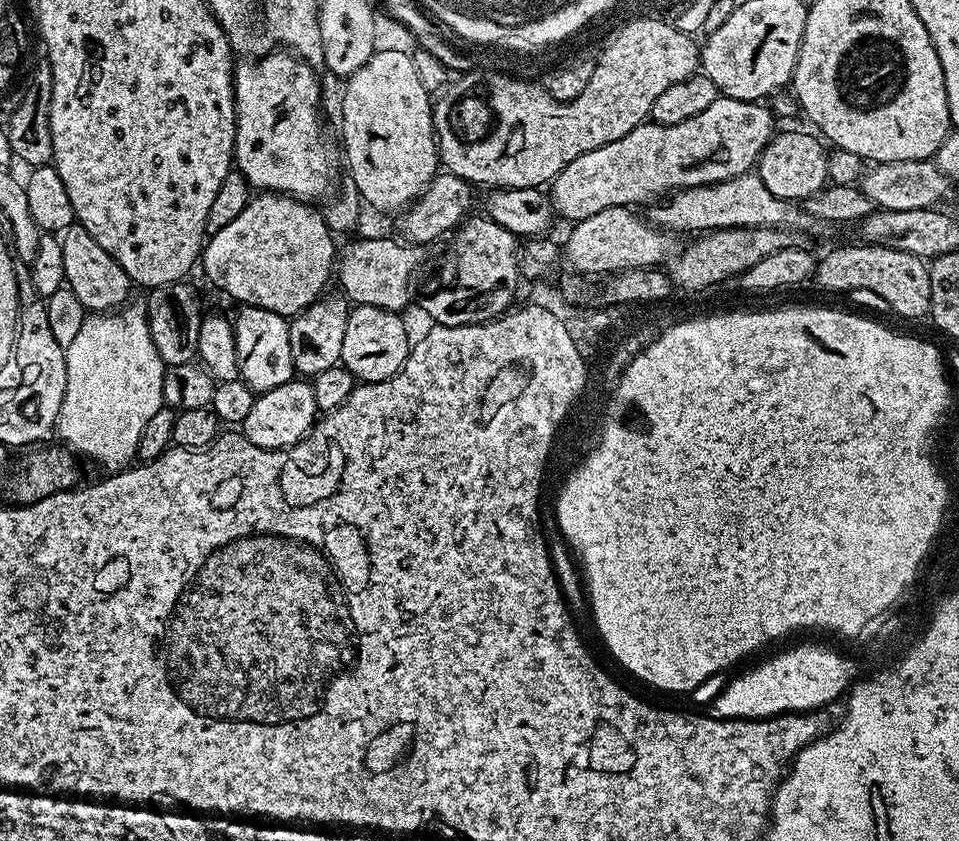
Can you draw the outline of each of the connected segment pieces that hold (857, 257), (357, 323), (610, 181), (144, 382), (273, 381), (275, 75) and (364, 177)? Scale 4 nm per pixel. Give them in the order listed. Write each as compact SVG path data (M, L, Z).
M859 242L836 248L819 257L814 280L832 292L873 292L900 316L924 316L930 312L930 274L928 264L914 254L884 248L880 244Z
M356 304L349 311L346 335L342 338L340 364L357 381L373 384L388 380L404 365L410 351L410 339L402 317L400 312L365 304Z
M717 95L716 100L710 102L706 110L702 110L702 114L694 114L694 118L686 118L686 122L677 124L645 122L630 130L626 138L618 138L618 142L598 146L598 150L590 150L574 158L574 162L563 168L550 185L550 199L555 215L565 216L568 222L585 220L590 218L590 214L598 214L598 210L644 203L647 205L678 188L717 184L741 176L744 172L753 171L757 167L762 150L774 135L773 109L763 108L764 106L760 102L735 100L729 96Z
M125 303L123 306L110 312L93 312L85 315L82 322L82 330L78 330L78 335L74 338L74 342L70 342L70 346L64 353L66 358L66 394L62 398L62 410L59 418L56 420L55 435L57 437L60 435L59 443L63 447L71 450L77 457L89 456L98 467L105 468L103 471L108 474L123 472L125 468L129 467L137 459L138 442L142 438L142 430L146 430L146 422L150 422L150 418L154 418L154 414L158 414L158 410L165 407L164 374L166 365L158 354L158 346L154 346L154 338L150 336L147 307L143 303L132 303Z
M247 306L239 309L241 312L234 316L236 330L236 371L239 379L243 380L253 393L269 392L274 386L282 386L287 380L293 379L294 369L290 358L290 334L288 333L289 321L285 317L274 314L265 308L250 308Z
M273 50L261 57L244 58L235 65L232 85L234 86L234 98L236 99L236 141L232 147L235 171L243 174L249 185L256 190L271 190L293 196L296 200L316 202L319 196L328 192L332 184L332 148L324 137L324 128L320 125L320 84L316 81L313 65L307 64L299 56L288 50Z
M382 50L381 52L373 52L370 59L366 61L362 67L347 77L344 88L344 101L340 104L340 132L344 135L344 156L348 159L348 172L352 175L352 184L360 191L359 199L365 205L369 204L372 208L377 208L380 212L399 213L401 210L407 209L408 205L428 187L428 183L432 181L438 174L438 149L436 147L436 131L432 125L432 106L433 97L423 88L422 82L419 80L418 70L415 69L415 63L412 61L409 53L399 53L396 50Z

